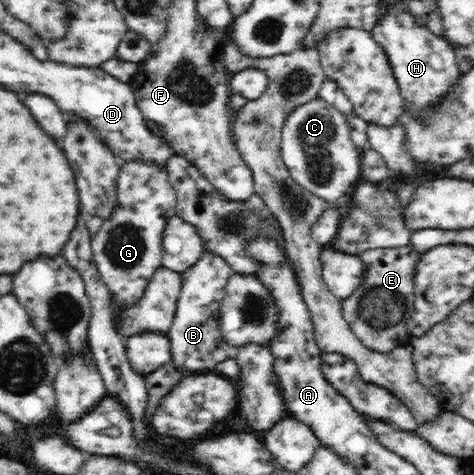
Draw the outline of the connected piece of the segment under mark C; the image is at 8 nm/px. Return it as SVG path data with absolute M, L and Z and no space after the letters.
M319 97L295 107L287 115L281 129L280 156L291 177L299 185L321 200L325 201L327 199L329 203L339 200L341 195L351 195L353 187L362 175L361 154L350 138L350 129L346 117L338 109Z

